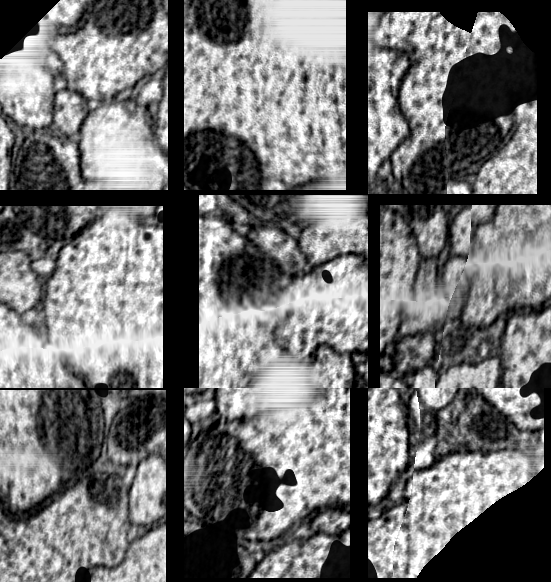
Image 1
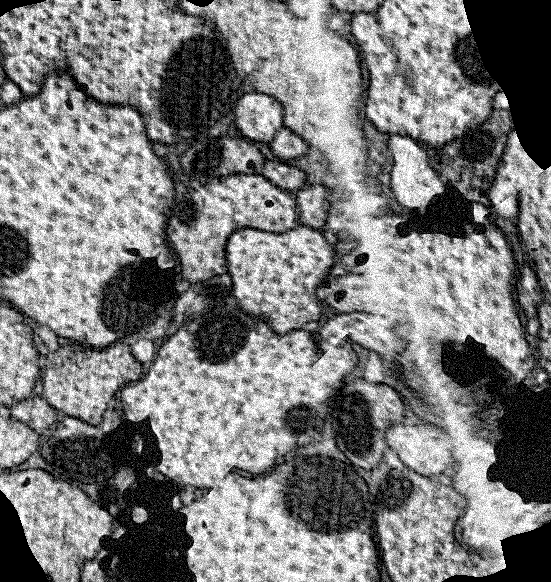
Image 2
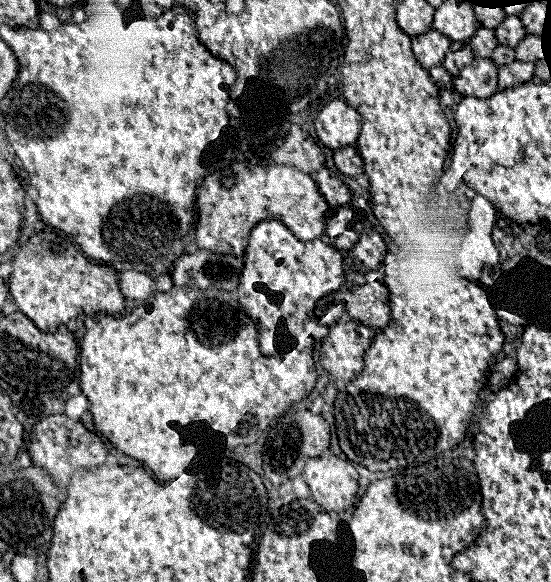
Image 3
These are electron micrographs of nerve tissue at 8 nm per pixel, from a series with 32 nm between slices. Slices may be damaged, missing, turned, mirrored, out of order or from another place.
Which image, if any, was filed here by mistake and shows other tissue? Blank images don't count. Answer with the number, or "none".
none

